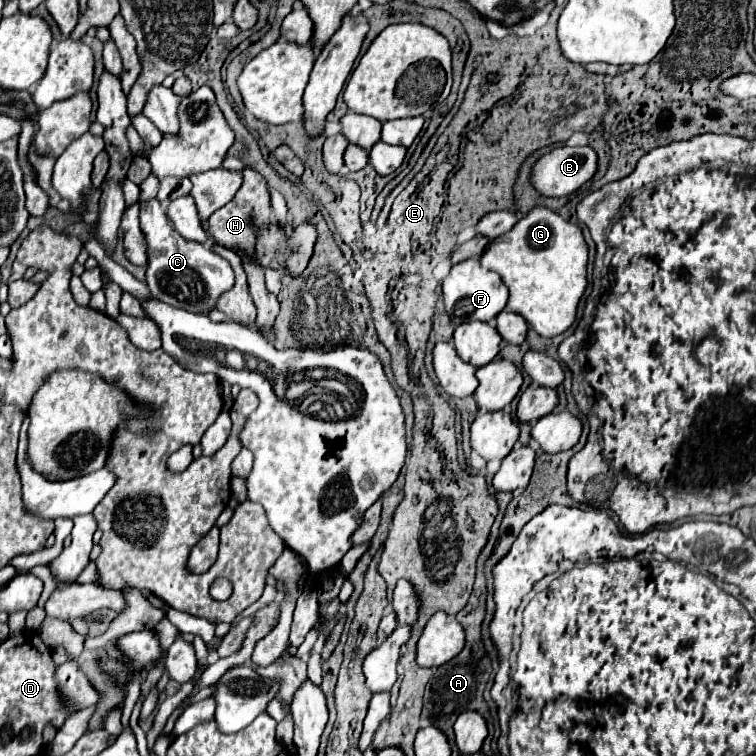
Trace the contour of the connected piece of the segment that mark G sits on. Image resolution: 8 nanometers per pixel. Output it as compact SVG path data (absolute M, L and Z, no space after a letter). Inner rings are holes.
M534 207L510 233L496 237L486 247L480 263L504 279L510 289L508 309L522 315L542 337L560 335L576 321L578 303L588 285L588 245L580 227L562 219L556 211Z

